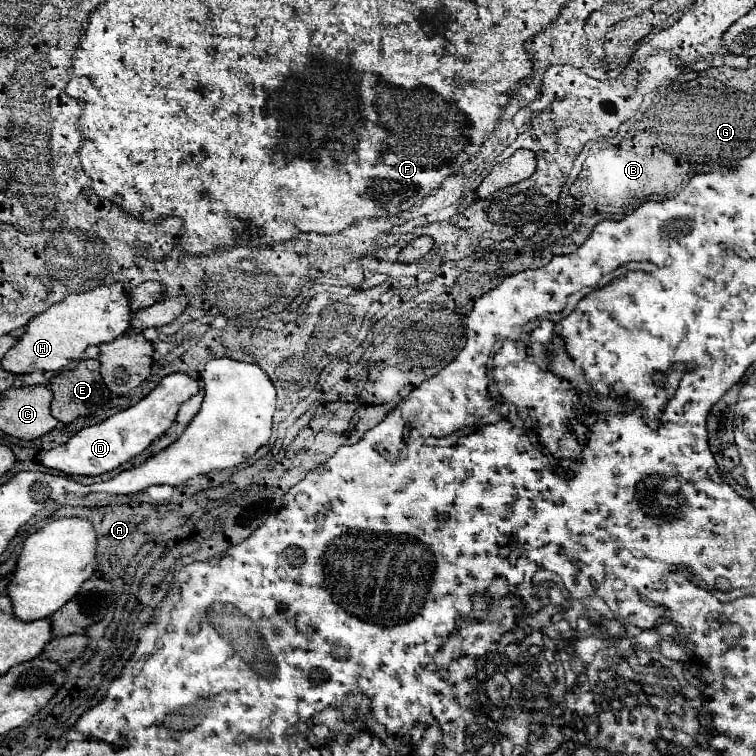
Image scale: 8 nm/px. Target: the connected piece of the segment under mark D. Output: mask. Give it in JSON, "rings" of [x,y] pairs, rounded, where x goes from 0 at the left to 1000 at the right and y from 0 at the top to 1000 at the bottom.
{"rings":[[[245,493],[218,496],[210,509],[176,538],[152,546],[136,560],[107,567],[89,586],[62,597],[57,602],[57,615],[65,620],[75,620],[86,628],[134,628],[149,623],[157,615],[168,612],[173,604],[189,599],[200,589],[200,583],[213,578],[229,562],[239,533],[245,533],[261,517],[263,507],[255,499]]]}

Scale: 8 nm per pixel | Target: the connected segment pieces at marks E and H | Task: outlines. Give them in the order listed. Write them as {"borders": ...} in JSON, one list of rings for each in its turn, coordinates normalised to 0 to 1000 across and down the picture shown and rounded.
{"borders":[[[[115,475],[115,478],[104,478],[102,485],[89,488],[75,493],[67,507],[65,515],[70,517],[70,530],[67,530],[67,546],[75,557],[81,560],[94,560],[102,552],[110,549],[120,549],[126,541],[131,541],[134,536],[139,536],[144,530],[144,515],[139,512],[134,496],[131,496],[131,478],[128,475]]],[[[160,374],[91,390],[86,398],[70,403],[38,425],[36,435],[28,443],[28,454],[9,467],[1,483],[7,491],[20,496],[44,491],[78,491],[102,478],[118,456],[134,456],[160,446],[173,430],[173,417],[173,401]]]]}

